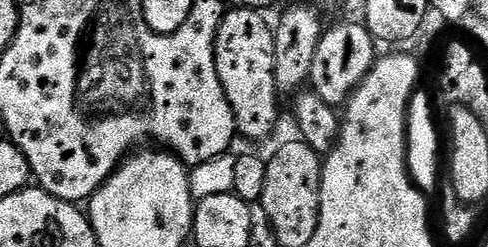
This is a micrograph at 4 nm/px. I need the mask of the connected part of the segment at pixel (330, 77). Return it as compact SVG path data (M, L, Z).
M343 21L326 30L317 47L317 55L313 59L313 71L309 82L310 88L325 103L336 107L346 106L351 100L351 94L356 87L369 75L377 60L377 42L374 35L367 29L366 24L355 21Z

